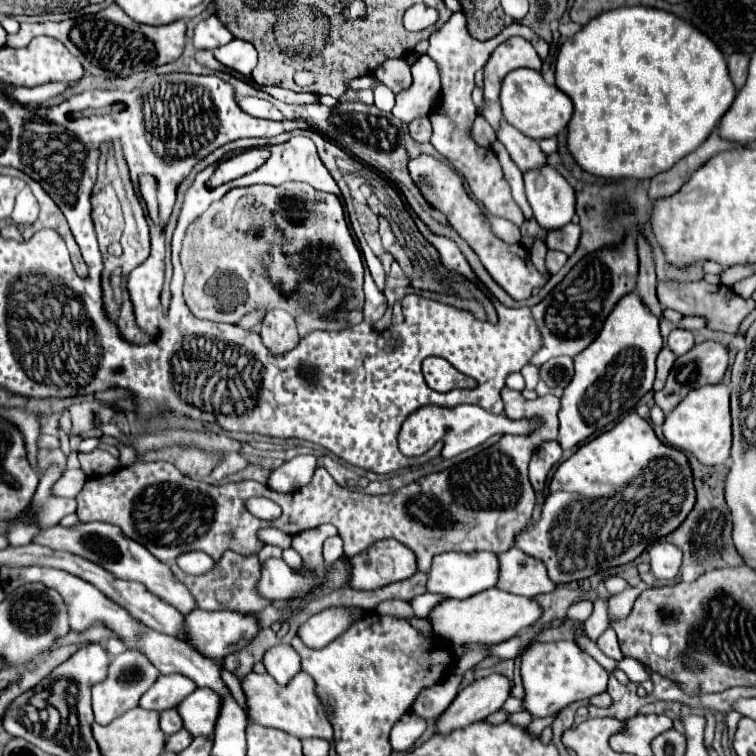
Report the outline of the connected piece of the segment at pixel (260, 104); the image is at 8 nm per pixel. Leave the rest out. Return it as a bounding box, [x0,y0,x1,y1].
[237,98,283,120]

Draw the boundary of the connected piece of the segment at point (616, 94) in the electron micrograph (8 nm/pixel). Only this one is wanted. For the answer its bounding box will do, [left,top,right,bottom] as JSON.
[555,6,735,180]

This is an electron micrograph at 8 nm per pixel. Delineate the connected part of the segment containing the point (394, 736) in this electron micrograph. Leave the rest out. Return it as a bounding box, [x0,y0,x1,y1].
[389,714,427,752]

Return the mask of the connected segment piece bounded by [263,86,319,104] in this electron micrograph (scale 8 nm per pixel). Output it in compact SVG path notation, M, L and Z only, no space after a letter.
M265 86L263 90L269 92L273 98L287 102L287 104L313 104L313 102L319 104L317 94L297 93L284 88L277 88L277 86Z

